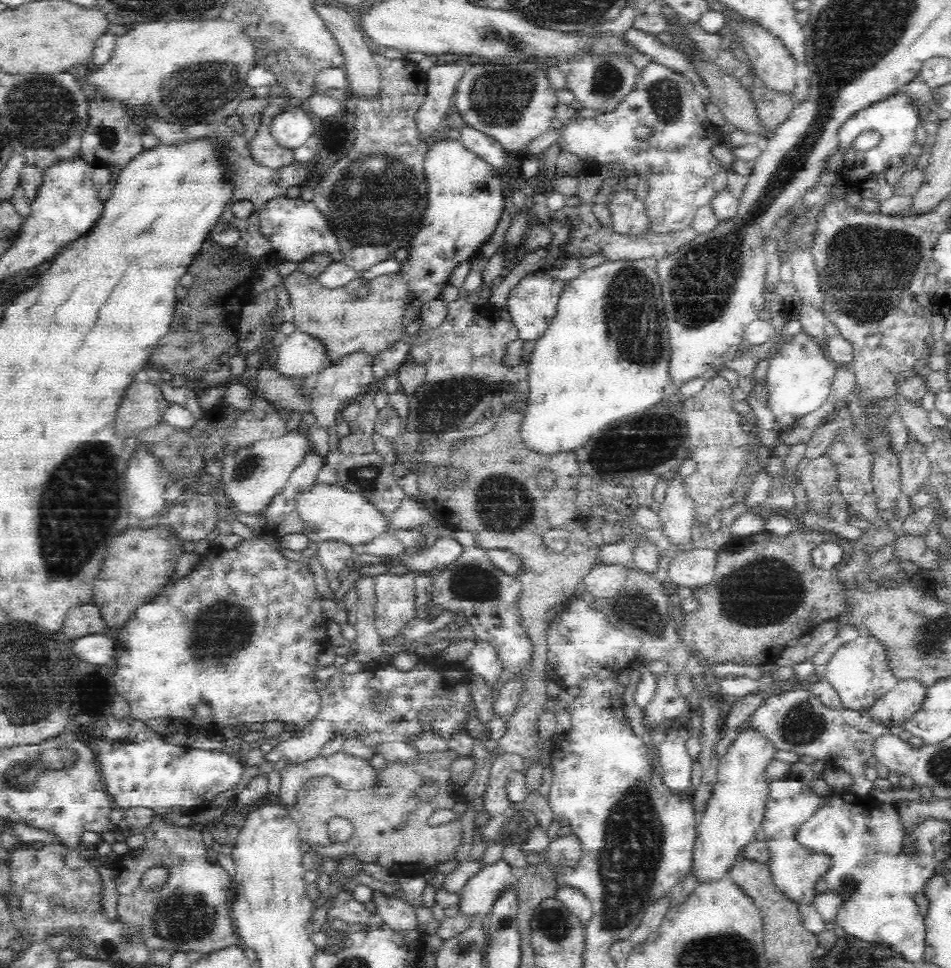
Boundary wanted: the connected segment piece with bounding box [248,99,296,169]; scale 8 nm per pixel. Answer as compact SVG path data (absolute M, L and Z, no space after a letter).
M284 101L280 106L276 102L270 102L262 112L260 112L260 122L258 122L258 132L256 136L248 142L253 160L261 166L267 168L282 168L283 165L295 163L294 150L280 147L270 132L270 124L278 113L284 112L286 108L293 106L294 102Z

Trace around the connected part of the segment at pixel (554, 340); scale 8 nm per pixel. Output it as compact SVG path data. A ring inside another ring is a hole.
M644 259L607 260L600 266L596 266L596 268L583 271L580 276L569 282L562 292L561 299L558 300L556 316L550 322L544 336L541 336L535 342L535 347L527 366L529 393L525 400L526 408L522 424L520 424L518 429L519 442L523 444L524 448L546 456L575 452L590 436L600 432L608 424L636 414L638 411L644 412L652 408L654 404L662 402L662 400L674 400L674 395L679 391L679 388L676 387L676 383L674 383L672 375L670 375L670 337L668 328L666 328L666 320L664 320L664 306L662 304L663 298L661 297L661 283L658 274L654 269L646 266Z

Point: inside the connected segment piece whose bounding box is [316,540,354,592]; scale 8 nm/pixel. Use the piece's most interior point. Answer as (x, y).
(332, 555)

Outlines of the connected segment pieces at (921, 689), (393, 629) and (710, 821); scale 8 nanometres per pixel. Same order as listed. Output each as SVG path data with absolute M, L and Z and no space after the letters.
M918 680L897 681L897 686L877 700L868 711L876 721L880 719L889 729L901 727L920 710L924 698L928 695L928 690L929 687Z
M415 574L380 576L376 579L374 627L381 640L396 638L420 613L416 610Z
M745 725L737 734L733 746L721 758L717 772L717 781L712 796L706 805L702 818L697 822L697 837L693 848L693 861L690 874L698 884L719 883L730 869L736 864L736 858L743 850L749 850L750 842L755 841L755 832L760 829L764 815L765 804L769 793L769 781L766 778L765 768L774 760L776 749L769 742L756 734Z

